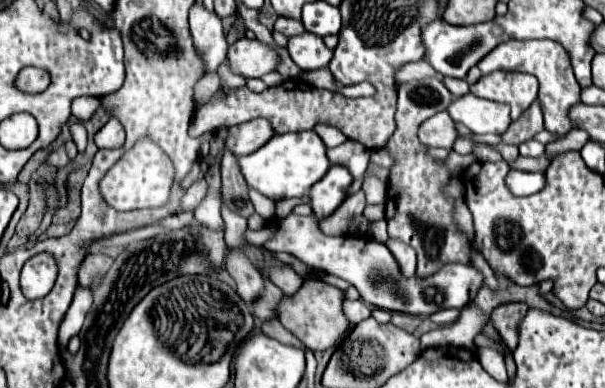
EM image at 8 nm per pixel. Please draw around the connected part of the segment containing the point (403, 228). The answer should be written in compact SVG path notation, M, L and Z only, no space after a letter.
M425 77L421 81L411 81L409 85L399 85L399 103L397 103L397 131L389 139L387 147L395 157L397 163L391 169L389 179L389 193L387 193L387 211L385 219L389 223L389 237L399 239L407 245L411 245L417 253L417 277L431 277L435 275L443 265L449 263L463 263L479 269L483 273L483 287L491 291L499 291L501 285L493 273L493 269L487 265L487 261L473 251L471 243L463 233L457 231L451 219L453 199L441 193L441 187L449 183L449 173L437 159L431 159L427 155L427 147L419 143L417 129L419 125L433 117L439 111L445 111L451 103L453 95L449 97L447 87L443 81L435 77Z

